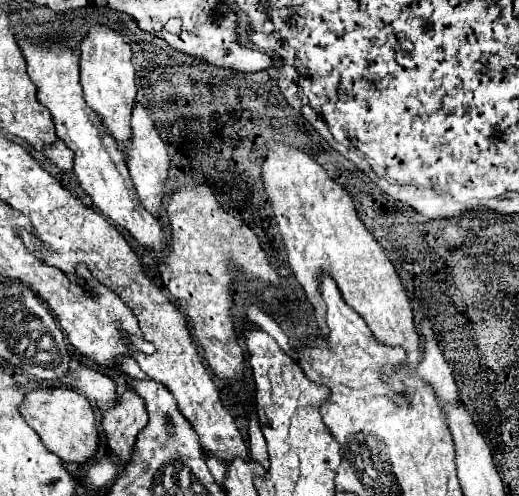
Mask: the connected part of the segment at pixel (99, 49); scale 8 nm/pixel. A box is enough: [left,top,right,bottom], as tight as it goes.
[80,27,138,151]

